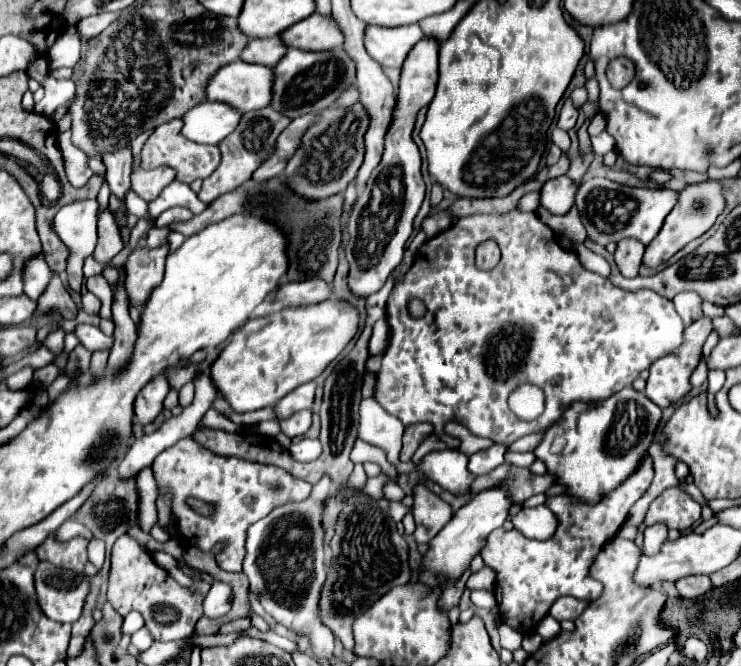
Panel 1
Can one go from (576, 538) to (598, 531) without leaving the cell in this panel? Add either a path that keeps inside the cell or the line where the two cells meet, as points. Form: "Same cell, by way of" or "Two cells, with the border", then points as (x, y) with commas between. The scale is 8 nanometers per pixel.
Same cell, by way of (586, 532)

